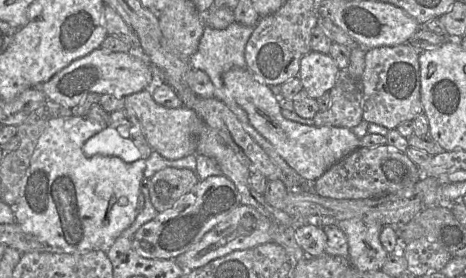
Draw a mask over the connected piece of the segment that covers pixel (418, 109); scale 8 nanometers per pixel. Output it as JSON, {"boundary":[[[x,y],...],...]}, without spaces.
{"boundary":[[[408,43],[366,50],[365,68],[360,79],[363,89],[362,119],[389,130],[423,113],[420,100],[420,51]]]}

